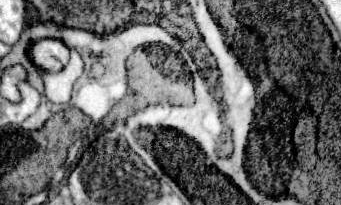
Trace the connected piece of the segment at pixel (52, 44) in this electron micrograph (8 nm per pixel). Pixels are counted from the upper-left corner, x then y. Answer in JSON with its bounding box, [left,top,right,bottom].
[30,39,70,71]

